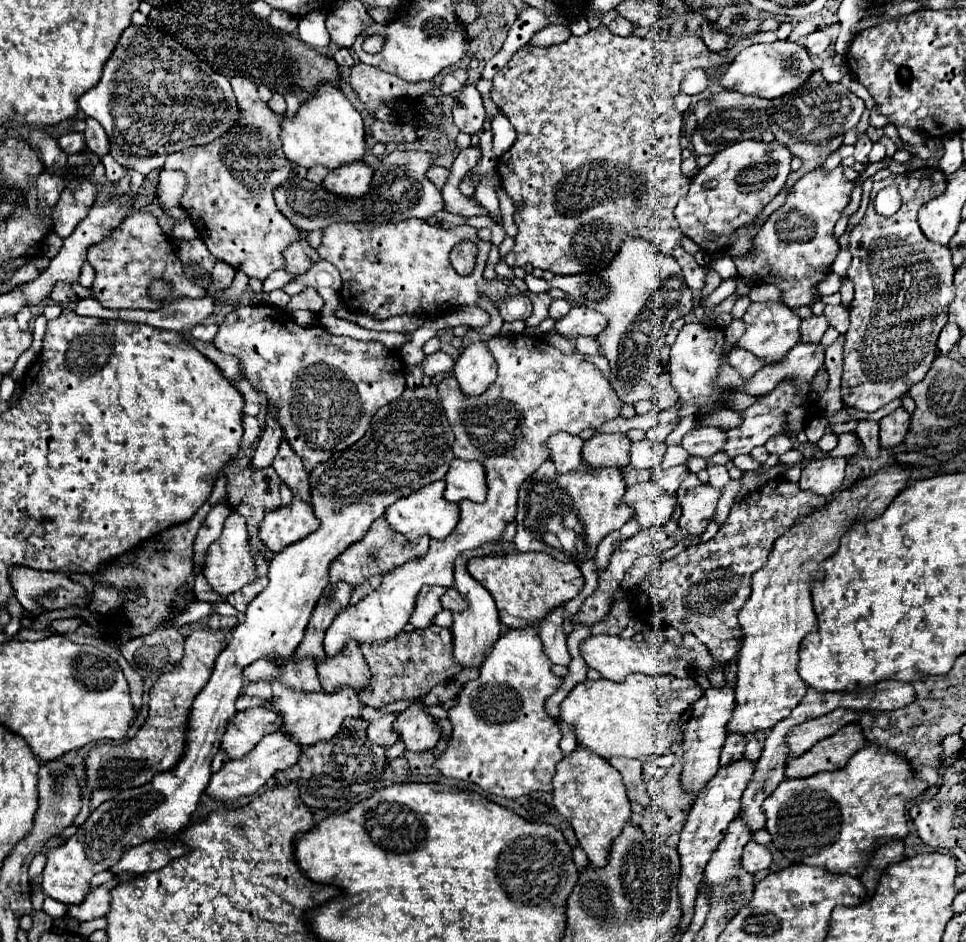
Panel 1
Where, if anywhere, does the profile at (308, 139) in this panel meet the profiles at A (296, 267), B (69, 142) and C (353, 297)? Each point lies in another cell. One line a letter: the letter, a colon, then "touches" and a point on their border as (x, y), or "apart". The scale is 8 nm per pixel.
A: apart
B: apart
C: apart

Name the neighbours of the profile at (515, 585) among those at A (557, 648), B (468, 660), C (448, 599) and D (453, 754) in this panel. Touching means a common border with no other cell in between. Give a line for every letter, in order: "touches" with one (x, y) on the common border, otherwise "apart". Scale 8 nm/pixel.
A: touches (548, 613)
B: touches (482, 585)
C: apart
D: touches (522, 627)

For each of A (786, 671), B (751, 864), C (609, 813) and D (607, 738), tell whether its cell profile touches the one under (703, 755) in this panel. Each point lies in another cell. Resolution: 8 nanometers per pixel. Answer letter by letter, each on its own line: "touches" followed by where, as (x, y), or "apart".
A: touches (732, 711)
B: apart
C: apart
D: touches (690, 715)

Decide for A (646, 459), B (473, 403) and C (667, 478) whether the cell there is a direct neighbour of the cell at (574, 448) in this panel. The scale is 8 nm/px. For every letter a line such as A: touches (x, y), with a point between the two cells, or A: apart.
A: apart
B: touches (555, 434)
C: apart

